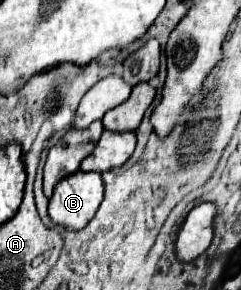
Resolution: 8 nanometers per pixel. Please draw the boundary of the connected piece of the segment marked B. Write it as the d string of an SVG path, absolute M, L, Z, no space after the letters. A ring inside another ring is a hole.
M77 171L75 175L69 175L67 179L63 179L55 185L53 197L49 199L49 217L55 225L67 227L67 229L83 229L87 225L87 221L97 213L101 201L103 201L103 179L101 179L101 175Z

